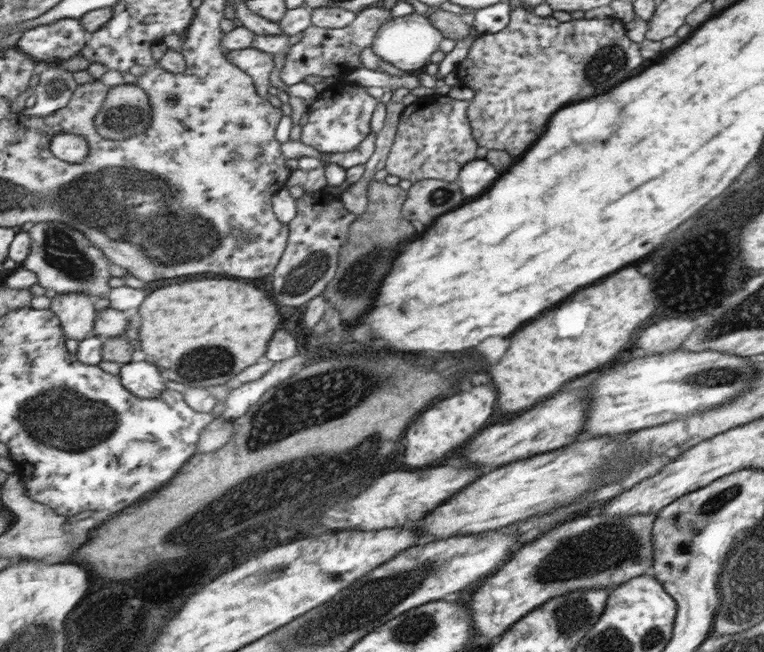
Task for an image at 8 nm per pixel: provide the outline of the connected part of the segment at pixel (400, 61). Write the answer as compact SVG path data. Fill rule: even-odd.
M415 13L401 18L390 18L375 32L371 51L383 62L399 68L406 73L417 73L429 64L429 57L438 51L439 43L444 36L428 22L428 18Z

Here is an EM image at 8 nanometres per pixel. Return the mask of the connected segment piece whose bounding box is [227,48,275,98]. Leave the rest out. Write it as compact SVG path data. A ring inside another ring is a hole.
M257 48L230 51L227 56L239 65L239 68L254 77L259 96L267 98L269 88L271 88L271 72L275 68L275 58L270 53L262 52Z

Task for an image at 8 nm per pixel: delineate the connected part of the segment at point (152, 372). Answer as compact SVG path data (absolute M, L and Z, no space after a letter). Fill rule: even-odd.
M137 357L120 368L122 383L135 396L143 398L157 398L167 390L161 369L152 362Z

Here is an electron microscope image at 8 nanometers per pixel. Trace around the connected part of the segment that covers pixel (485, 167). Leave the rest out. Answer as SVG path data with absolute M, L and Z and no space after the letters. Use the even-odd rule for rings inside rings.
M480 158L466 163L455 182L463 196L479 196L498 176L497 171L484 158Z

